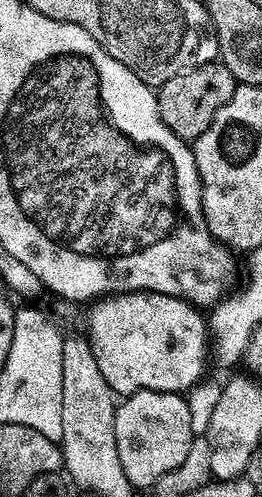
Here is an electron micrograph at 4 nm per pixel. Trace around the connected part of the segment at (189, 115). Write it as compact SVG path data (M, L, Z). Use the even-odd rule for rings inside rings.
M219 62L189 68L159 85L156 92L158 114L175 136L185 142L195 142L210 126L210 122L214 122L214 114L218 114L218 110L230 102L237 83L234 74L230 74L230 70L226 70L226 66Z

